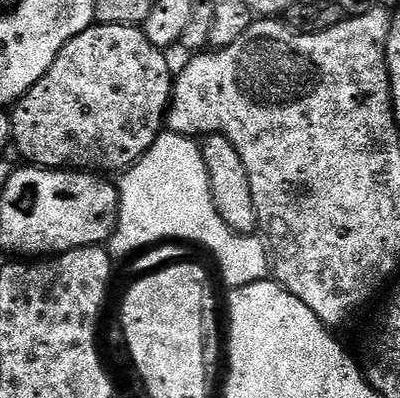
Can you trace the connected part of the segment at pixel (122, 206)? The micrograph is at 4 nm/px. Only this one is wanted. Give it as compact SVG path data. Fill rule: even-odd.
M170 130L160 132L151 149L122 173L120 180L119 224L109 241L112 257L127 256L162 240L188 240L215 255L228 289L268 279L273 261L266 243L258 235L238 236L221 222L221 214L213 206L202 147L192 137Z

